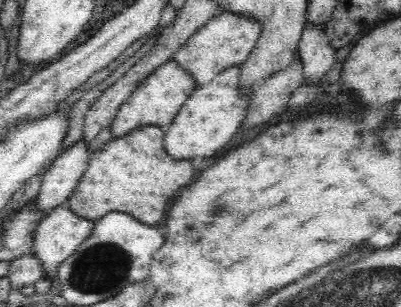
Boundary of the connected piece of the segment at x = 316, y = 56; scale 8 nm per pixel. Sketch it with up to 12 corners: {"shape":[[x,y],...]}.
{"shape":[[309,27],[298,45],[304,83],[324,90],[337,62],[325,31]]}

